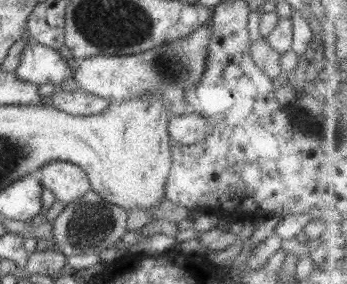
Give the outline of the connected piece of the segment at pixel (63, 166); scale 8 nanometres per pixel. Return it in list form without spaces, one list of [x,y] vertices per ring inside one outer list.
[[[52,160],[42,165],[39,170],[42,174],[40,183],[53,193],[53,197],[56,200],[62,201],[64,205],[78,199],[80,196],[84,196],[85,193],[91,189],[86,172],[73,163]]]

